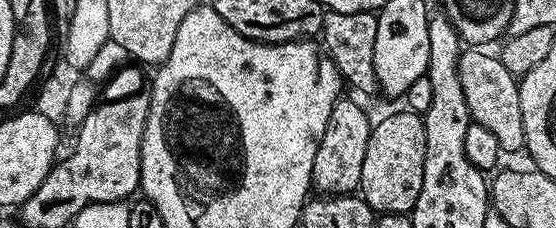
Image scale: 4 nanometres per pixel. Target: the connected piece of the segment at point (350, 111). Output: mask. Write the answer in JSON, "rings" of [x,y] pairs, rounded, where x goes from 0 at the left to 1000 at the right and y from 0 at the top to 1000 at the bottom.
{"rings":[[[606,434],[601,478],[594,478],[594,531],[586,531],[586,583],[579,583],[579,618],[572,636],[572,671],[565,671],[565,741],[561,746],[561,820],[577,860],[631,855],[651,794],[651,689],[658,689],[658,636],[669,579],[671,544],[662,539],[662,504],[633,434]]]}

